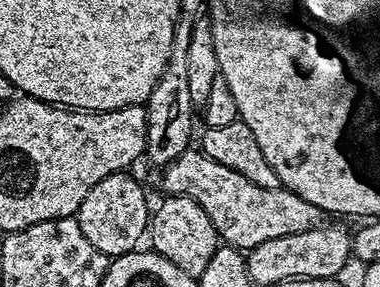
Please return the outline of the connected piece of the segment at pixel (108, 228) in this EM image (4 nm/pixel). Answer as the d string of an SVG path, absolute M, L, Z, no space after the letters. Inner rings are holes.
M126 172L111 173L89 195L85 195L85 203L81 203L77 220L85 239L97 247L109 259L134 253L144 244L149 233L149 208L147 209L147 193Z

